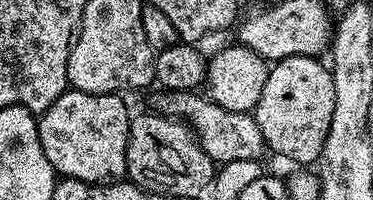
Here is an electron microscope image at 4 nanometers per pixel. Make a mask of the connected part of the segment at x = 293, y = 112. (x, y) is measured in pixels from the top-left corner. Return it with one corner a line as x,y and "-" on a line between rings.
290,55
288,59
278,60
271,67
265,89
261,89
261,101
257,101
253,112
264,144
292,159
295,165
318,164
333,121
333,77
328,64
319,62
323,61
309,55

